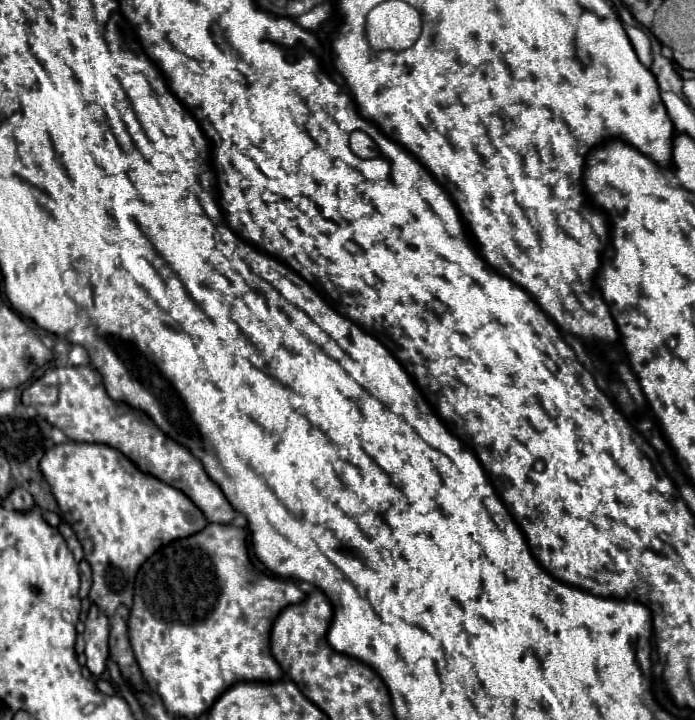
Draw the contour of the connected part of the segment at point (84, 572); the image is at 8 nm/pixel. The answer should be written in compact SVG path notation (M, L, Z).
M85 560L79 562L79 576L81 576L81 590L79 590L79 596L85 598L91 590L91 568Z

